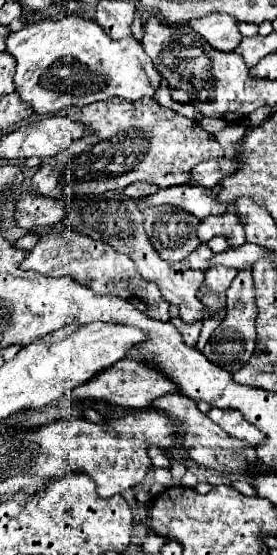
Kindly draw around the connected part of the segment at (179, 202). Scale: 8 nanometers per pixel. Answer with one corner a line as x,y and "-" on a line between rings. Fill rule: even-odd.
179,185
179,187
163,187
157,193
145,195
145,199
137,201
137,207
143,211
147,207
157,205
173,205
183,207
183,211
191,211
195,217
207,217
207,215
221,215
227,211
223,203
215,201
215,191
205,187
191,187
191,185

